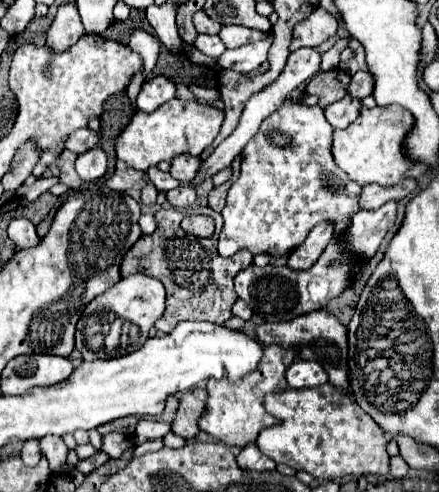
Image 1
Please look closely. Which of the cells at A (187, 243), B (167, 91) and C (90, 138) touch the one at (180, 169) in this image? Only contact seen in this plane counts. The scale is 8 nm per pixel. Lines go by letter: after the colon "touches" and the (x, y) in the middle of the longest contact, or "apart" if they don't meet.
A: apart
B: apart
C: apart

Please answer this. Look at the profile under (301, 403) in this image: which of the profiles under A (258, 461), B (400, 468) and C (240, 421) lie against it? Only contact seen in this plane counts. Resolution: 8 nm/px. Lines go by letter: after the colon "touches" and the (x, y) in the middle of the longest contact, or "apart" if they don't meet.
A: touches (265, 454)
B: touches (389, 466)
C: touches (269, 412)

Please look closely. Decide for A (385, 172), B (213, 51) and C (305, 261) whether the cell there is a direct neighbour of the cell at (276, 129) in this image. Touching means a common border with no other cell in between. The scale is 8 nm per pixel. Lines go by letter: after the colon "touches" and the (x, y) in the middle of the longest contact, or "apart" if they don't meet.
A: touches (339, 166)
B: apart
C: touches (311, 230)

